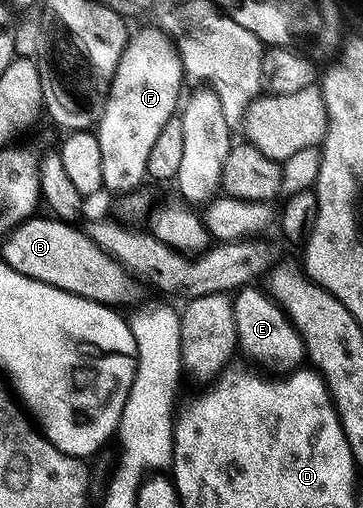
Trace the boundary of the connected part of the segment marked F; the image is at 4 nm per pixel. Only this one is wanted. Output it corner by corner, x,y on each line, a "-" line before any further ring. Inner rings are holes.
142,29
138,34
135,32
129,38
119,66
116,67
115,77
111,79
110,91
103,104
103,115
96,126
100,157
104,159
102,184
107,190
111,189
111,194
137,190
141,186
138,184
147,180
148,155
152,151
152,146
156,144
160,131
164,131
164,125
179,112
180,102
184,97
182,87
184,88
182,63
175,38
170,38
162,29

